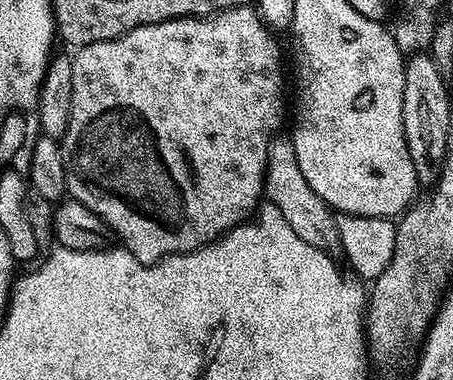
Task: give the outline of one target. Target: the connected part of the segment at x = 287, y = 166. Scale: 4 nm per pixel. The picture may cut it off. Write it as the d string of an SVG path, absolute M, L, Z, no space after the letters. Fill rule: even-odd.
M276 138L268 145L268 165L264 167L264 196L267 203L282 210L282 218L290 222L290 230L294 230L294 234L298 234L302 242L326 253L339 249L340 239L333 209L322 198L318 198L314 190L310 190L310 182L306 182L302 170L298 170L291 139Z

